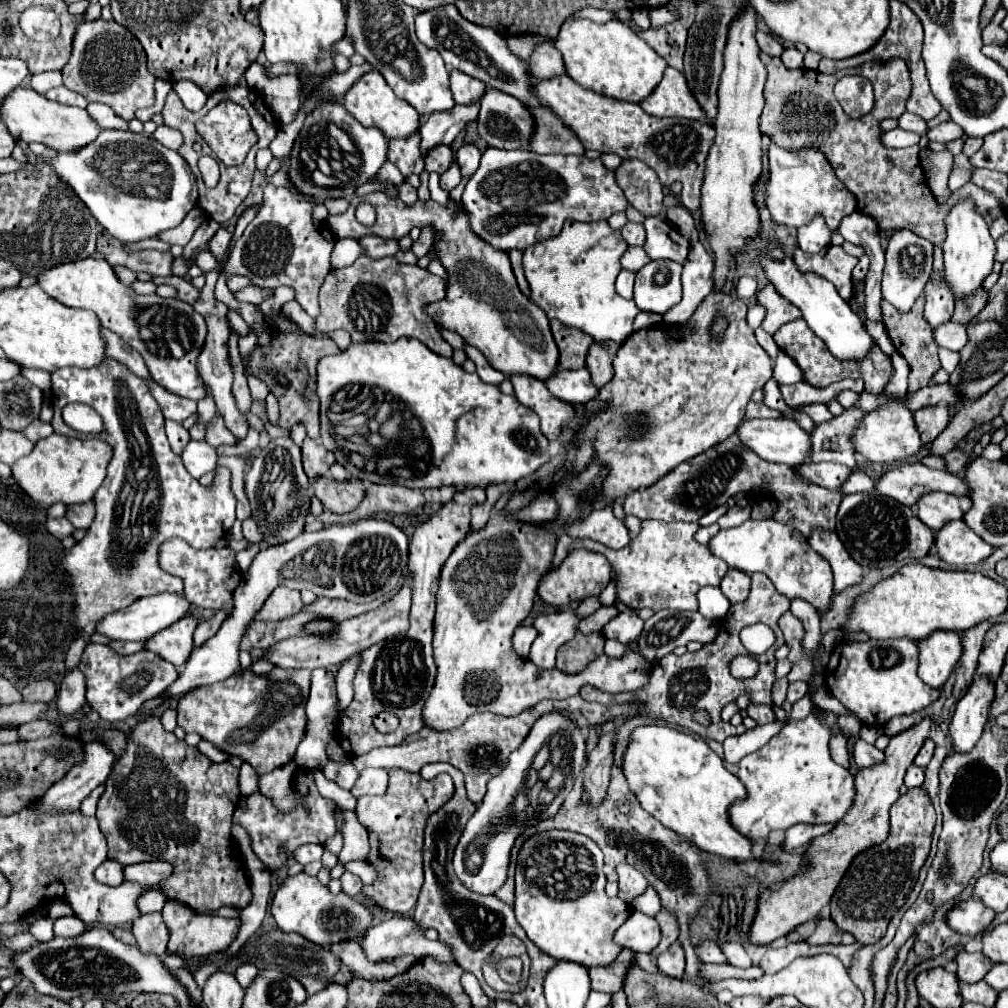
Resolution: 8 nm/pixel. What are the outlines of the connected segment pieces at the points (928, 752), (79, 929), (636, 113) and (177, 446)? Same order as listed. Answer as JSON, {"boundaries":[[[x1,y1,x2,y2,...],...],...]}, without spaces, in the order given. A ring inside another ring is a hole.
{"boundaries":[[[927,739,927,741,923,743,919,755,915,757,915,765,919,765,919,767,927,767,927,763,929,763,931,757,933,757,933,747,935,747,935,743,933,743,931,739]],[[75,915,71,917,61,917,55,921,55,935,69,939,69,937,79,937,85,933,85,923,77,919]],[[569,75,539,81,535,85,535,93,539,95,541,103,551,107,579,135,585,149,617,153,621,159,639,159,647,163,651,169,655,169,663,187,671,187,671,183,675,181,683,183,685,209,693,213,699,209,703,167,715,137,713,125,705,121,659,119,647,115,641,107,635,107,635,103,615,103,615,99,607,99,605,95,595,95,593,91,587,91]],[[171,419,165,421,165,433,171,443,171,449,179,455,179,451,183,451,183,443,187,443,187,439,189,439,189,433,183,429,181,423,175,423]]]}

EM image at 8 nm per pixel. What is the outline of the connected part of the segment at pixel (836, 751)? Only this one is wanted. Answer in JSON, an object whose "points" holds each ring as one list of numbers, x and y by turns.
{"points":[[835,735,831,739,831,757,835,763,843,765,845,769,849,769,849,745,847,745,847,737,845,735]]}

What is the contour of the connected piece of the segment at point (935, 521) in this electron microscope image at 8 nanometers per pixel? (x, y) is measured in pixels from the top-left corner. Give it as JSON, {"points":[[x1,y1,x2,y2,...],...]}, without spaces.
{"points":[[931,493,923,495,923,499,917,503,917,517,933,531,939,531,945,523,963,519,963,515,971,509,969,497,957,497,947,493]]}

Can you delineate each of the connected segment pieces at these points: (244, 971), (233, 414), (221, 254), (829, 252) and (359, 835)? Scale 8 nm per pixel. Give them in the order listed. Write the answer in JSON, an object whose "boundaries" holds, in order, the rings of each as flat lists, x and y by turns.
{"boundaries":[[[245,963,235,971,235,979,239,981,239,985,243,985,247,989,253,983,253,979,257,977,257,973,259,973,257,967,251,967,251,963]],[[211,271,207,273,207,283,205,287,201,289,199,293,199,299,195,301,195,311,203,313,205,321,207,321,207,343,203,347,203,353,199,355,199,373,203,375,207,387,211,389,211,395,213,395,213,401,217,405,217,411,219,415,223,415,225,419,225,425,237,435,237,439,243,439,249,431,249,423,247,423,247,417,243,413,239,413,237,405,235,405,235,397,231,393,231,385,233,385,233,371,231,371,231,365,229,365,229,353,227,353,227,341,229,341,229,325,227,325,227,307,223,307,223,303,219,303,215,297,213,297,213,289,215,289,215,281,217,281,219,273,217,271]],[[219,229,217,233,215,233,215,237,209,241,209,251,213,253,213,257,217,259,217,261,221,261,221,263,225,263,227,261,227,257,229,257,229,249,231,249,231,233,229,231,225,231,225,229]],[[827,247,815,255,807,255,803,251,803,257,795,257,795,263,805,273,817,273,819,277,831,281,839,295,849,301,851,299,851,271,857,265,857,259,847,255,841,247]],[[343,811,343,847,339,853,337,865,331,869,331,877,339,879,345,871,345,865,349,861,367,861,369,855,369,841,367,841,367,829,359,823,357,815,353,811]]]}

